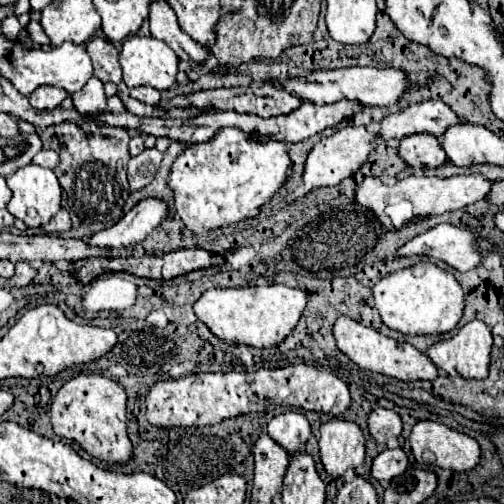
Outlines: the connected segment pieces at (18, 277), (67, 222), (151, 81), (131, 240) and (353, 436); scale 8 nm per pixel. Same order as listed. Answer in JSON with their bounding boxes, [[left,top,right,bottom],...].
[[10,262,36,288],[44,210,72,234],[120,36,178,90],[88,196,170,250],[320,418,366,478]]

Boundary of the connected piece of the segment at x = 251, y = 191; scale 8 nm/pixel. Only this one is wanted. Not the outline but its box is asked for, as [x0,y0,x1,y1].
[170,128,290,232]

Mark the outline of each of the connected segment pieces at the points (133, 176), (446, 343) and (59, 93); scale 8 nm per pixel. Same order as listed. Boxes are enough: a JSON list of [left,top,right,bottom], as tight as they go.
[[128,148,162,190],[426,320,492,378],[30,86,68,110]]

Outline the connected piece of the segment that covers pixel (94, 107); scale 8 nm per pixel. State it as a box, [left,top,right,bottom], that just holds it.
[72,76,108,114]

